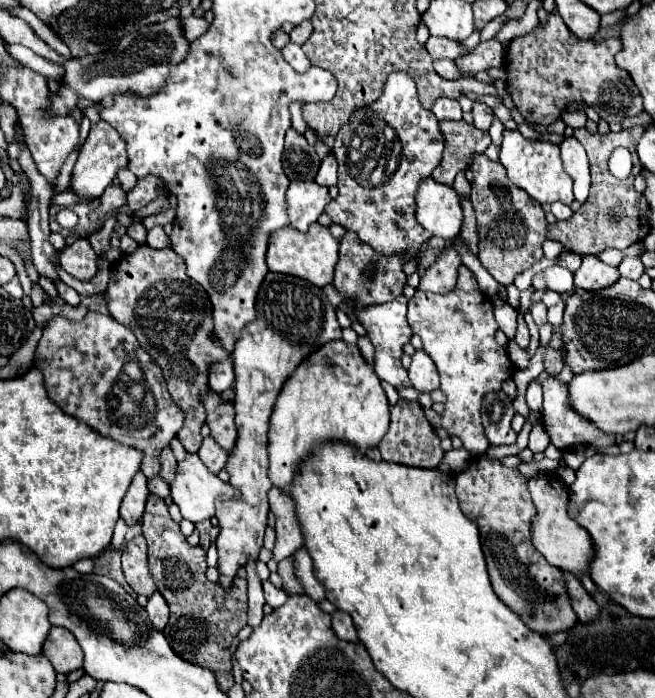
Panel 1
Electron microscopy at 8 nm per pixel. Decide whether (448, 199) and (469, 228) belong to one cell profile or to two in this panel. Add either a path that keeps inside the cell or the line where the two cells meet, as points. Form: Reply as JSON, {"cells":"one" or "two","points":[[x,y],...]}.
{"cells":"two","points":[[459,195],[460,203],[464,214],[461,236]]}

